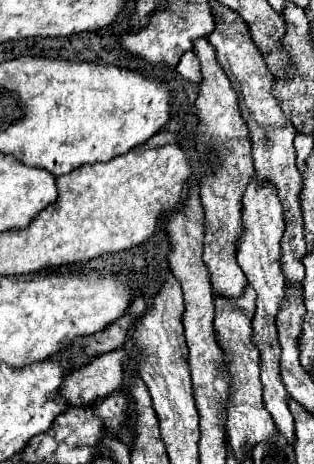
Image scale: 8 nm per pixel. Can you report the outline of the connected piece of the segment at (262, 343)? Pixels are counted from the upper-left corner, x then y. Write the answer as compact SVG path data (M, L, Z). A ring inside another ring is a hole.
M253 179L245 191L243 199L243 225L245 235L239 239L237 245L237 263L243 267L243 273L249 281L249 285L257 291L257 311L253 319L253 339L257 343L257 349L261 353L261 383L263 383L263 403L267 411L271 413L277 431L287 439L287 443L293 447L295 439L295 427L293 427L293 415L289 411L289 393L281 383L279 373L279 357L281 347L277 341L277 327L275 327L275 315L281 309L281 303L285 299L285 281L281 275L279 265L279 243L285 231L283 221L283 207L273 195L273 187L257 187L257 181Z

